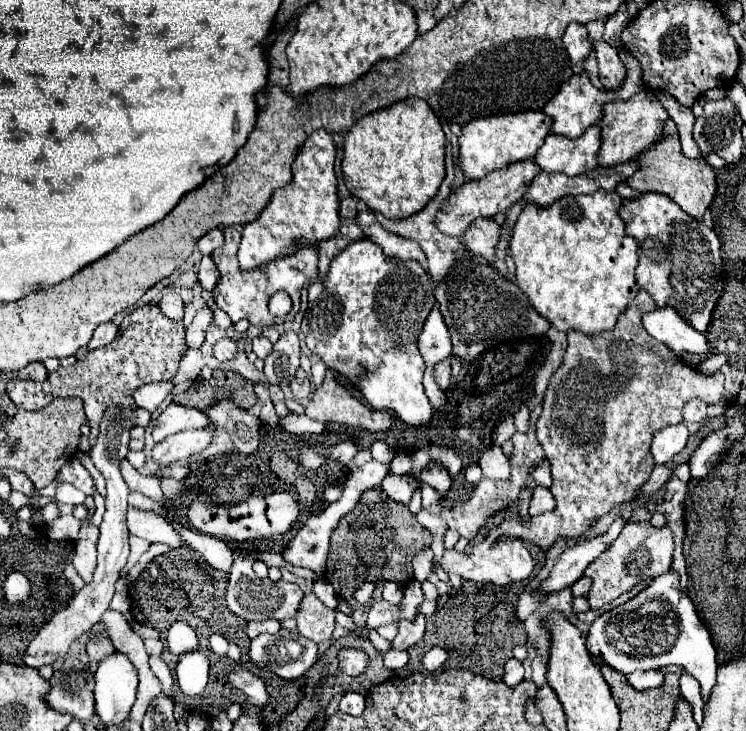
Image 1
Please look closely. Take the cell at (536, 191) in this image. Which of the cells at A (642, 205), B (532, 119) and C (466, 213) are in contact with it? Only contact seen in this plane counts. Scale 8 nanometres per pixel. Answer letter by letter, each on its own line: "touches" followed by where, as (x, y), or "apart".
A: apart
B: apart
C: touches (526, 186)

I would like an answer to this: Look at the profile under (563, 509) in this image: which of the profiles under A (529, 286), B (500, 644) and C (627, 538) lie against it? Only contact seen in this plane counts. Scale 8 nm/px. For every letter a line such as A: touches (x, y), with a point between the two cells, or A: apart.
A: touches (607, 330)
B: touches (505, 584)
C: apart

